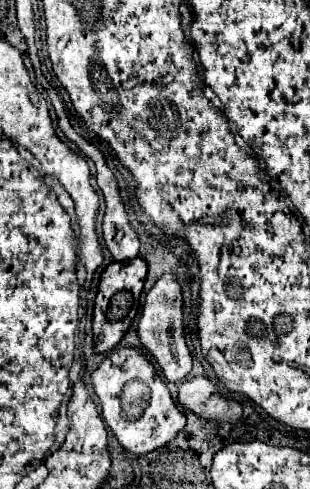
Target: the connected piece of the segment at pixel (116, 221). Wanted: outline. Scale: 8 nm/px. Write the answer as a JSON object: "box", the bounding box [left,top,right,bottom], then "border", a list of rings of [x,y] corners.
{"box":[56,111,140,261],"border":[[[64,111],[56,113],[56,117],[58,117],[58,127],[64,131],[64,135],[66,135],[72,143],[76,143],[76,145],[82,149],[82,153],[84,153],[86,157],[90,157],[90,159],[94,161],[94,165],[96,165],[96,183],[98,183],[98,187],[100,187],[100,191],[102,191],[102,195],[104,195],[104,203],[106,203],[106,213],[104,213],[104,219],[102,219],[102,237],[104,237],[104,243],[106,243],[106,247],[108,247],[112,259],[114,259],[114,261],[128,261],[128,259],[134,259],[134,257],[138,255],[138,251],[140,251],[140,241],[138,241],[134,229],[128,225],[126,211],[124,211],[124,203],[122,203],[122,197],[120,197],[120,193],[118,193],[116,179],[114,179],[112,171],[108,169],[108,165],[106,165],[106,161],[104,161],[100,149],[94,147],[92,143],[88,143],[86,139],[82,139],[82,135],[78,135],[78,133],[72,129],[72,125],[70,125],[70,121],[66,119],[66,113],[64,113]]]}

